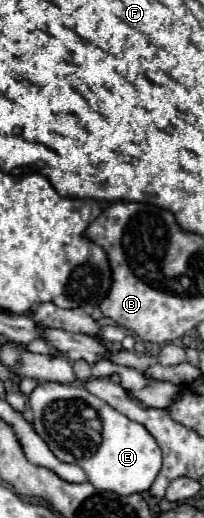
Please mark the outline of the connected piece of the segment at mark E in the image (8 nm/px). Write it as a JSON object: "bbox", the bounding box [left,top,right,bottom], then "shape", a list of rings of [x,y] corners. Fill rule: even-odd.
{"bbox":[29,382,161,494],"shape":[[[39,382],[29,396],[33,410],[33,426],[47,442],[51,452],[63,460],[85,470],[87,480],[97,490],[117,494],[141,494],[149,490],[161,470],[161,448],[153,436],[137,422],[111,408],[107,402],[95,398],[83,386]]]}

